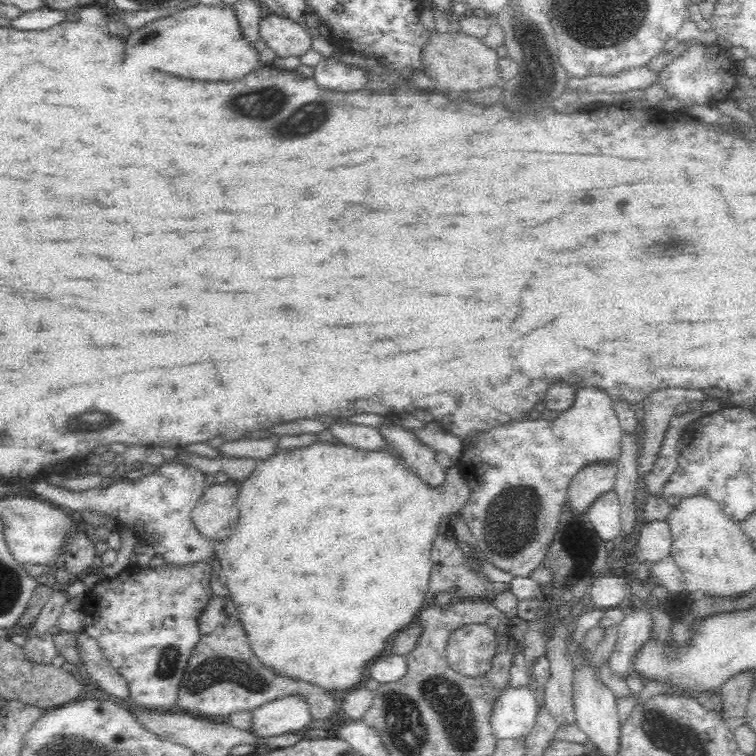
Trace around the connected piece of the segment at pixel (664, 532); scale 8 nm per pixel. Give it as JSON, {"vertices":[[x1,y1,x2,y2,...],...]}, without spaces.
{"vertices":[[664,520,646,521,640,531,633,559,637,563,652,563,671,554,675,535,671,524]]}

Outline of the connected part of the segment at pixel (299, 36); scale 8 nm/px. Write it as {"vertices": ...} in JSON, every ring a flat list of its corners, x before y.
{"vertices":[[269,13,261,20,259,34,267,46,276,52,277,58,299,57,313,48,308,31,288,17]]}

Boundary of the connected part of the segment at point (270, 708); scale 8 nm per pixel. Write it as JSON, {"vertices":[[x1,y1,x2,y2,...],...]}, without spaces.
{"vertices":[[287,696,252,708,250,724,246,729,253,736,274,741,280,734,306,730,313,725,304,700,296,696]]}

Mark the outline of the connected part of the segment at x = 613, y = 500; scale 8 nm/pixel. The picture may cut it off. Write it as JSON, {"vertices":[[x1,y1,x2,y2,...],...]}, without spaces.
{"vertices":[[613,490,605,492,591,504,586,518,590,519,600,540,608,546,621,536,620,503]]}

